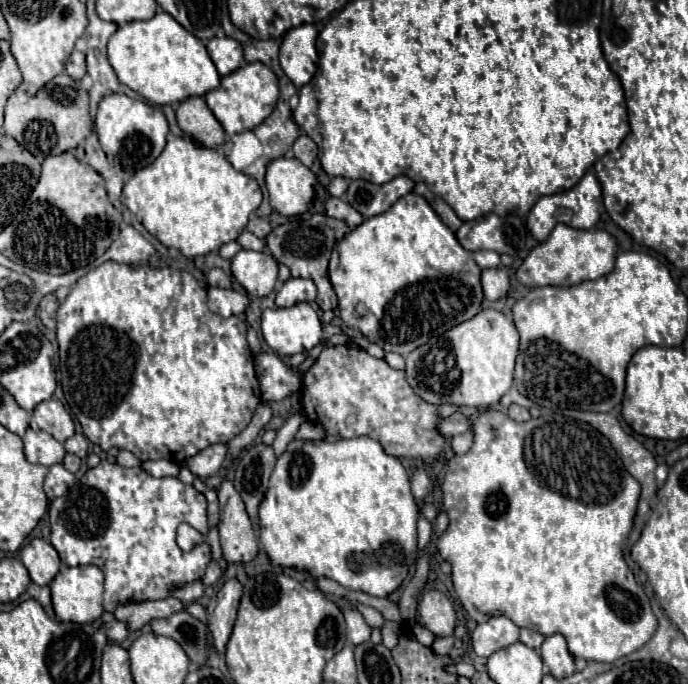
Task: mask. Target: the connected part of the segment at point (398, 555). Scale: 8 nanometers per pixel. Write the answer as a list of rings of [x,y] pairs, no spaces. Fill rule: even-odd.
[[[355,437],[355,439],[341,439],[341,441],[291,441],[287,451],[277,459],[277,465],[271,473],[269,479],[269,489],[259,505],[259,543],[263,545],[263,551],[267,553],[271,565],[277,567],[293,567],[301,573],[307,573],[309,577],[317,579],[317,577],[329,577],[337,583],[341,583],[347,589],[353,591],[363,591],[367,595],[373,597],[389,597],[391,593],[395,593],[399,589],[399,585],[405,581],[409,567],[415,563],[417,559],[417,519],[419,519],[419,509],[415,503],[415,497],[411,493],[411,485],[409,485],[409,475],[405,471],[405,467],[401,465],[401,461],[397,457],[391,457],[383,451],[381,443],[377,443],[371,437]]]

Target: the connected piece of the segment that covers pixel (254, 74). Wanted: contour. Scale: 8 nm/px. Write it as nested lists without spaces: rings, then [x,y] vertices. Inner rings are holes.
[[[247,63],[237,71],[221,77],[221,85],[211,89],[205,95],[205,101],[217,121],[223,125],[227,135],[235,135],[237,131],[247,131],[257,127],[265,117],[271,115],[279,99],[279,85],[275,73],[263,63]]]

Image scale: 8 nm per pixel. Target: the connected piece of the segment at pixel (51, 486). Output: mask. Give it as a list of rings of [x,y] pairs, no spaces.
[[[53,465],[45,477],[45,493],[49,499],[55,499],[55,497],[61,497],[69,491],[69,487],[75,485],[75,475],[69,473],[63,465]]]

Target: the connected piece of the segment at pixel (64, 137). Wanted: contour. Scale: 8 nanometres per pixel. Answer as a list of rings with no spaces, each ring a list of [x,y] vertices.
[[[65,73],[57,75],[33,97],[29,97],[23,89],[17,89],[7,101],[3,129],[29,153],[37,155],[39,161],[49,155],[61,155],[69,149],[75,149],[93,131],[93,121],[89,115],[89,95],[77,81],[73,81]]]

